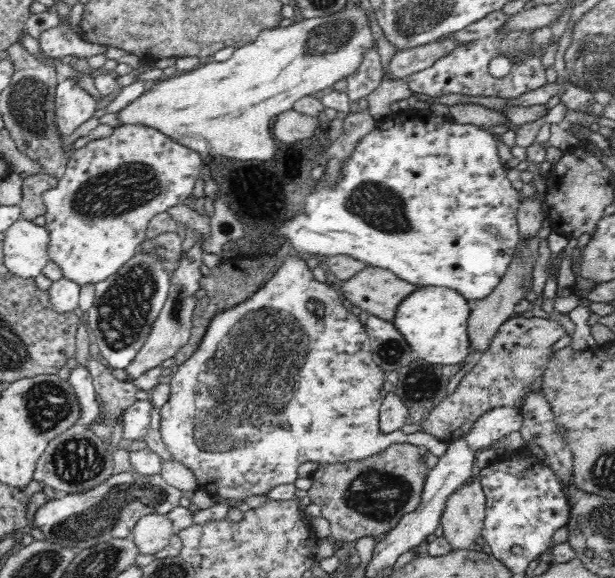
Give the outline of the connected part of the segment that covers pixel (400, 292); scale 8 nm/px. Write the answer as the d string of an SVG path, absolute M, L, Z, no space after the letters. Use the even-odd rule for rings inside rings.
M367 265L343 281L340 293L353 306L383 321L393 322L400 303L418 289L416 284L394 277L390 270Z

